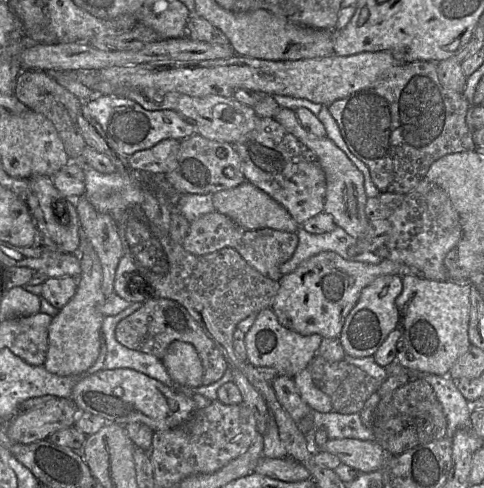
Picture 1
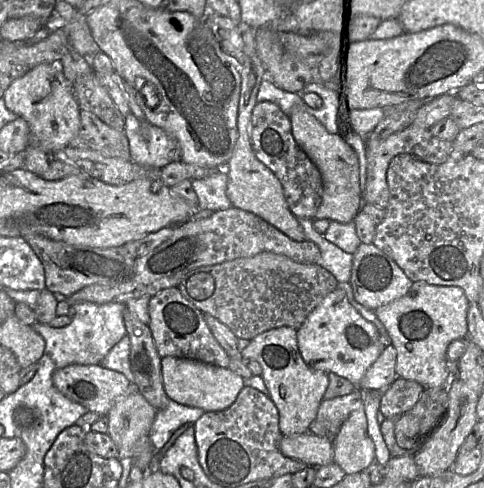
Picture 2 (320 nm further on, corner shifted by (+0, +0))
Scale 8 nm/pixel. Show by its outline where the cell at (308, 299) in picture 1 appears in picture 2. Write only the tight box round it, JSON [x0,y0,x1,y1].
[296,287,385,386]

